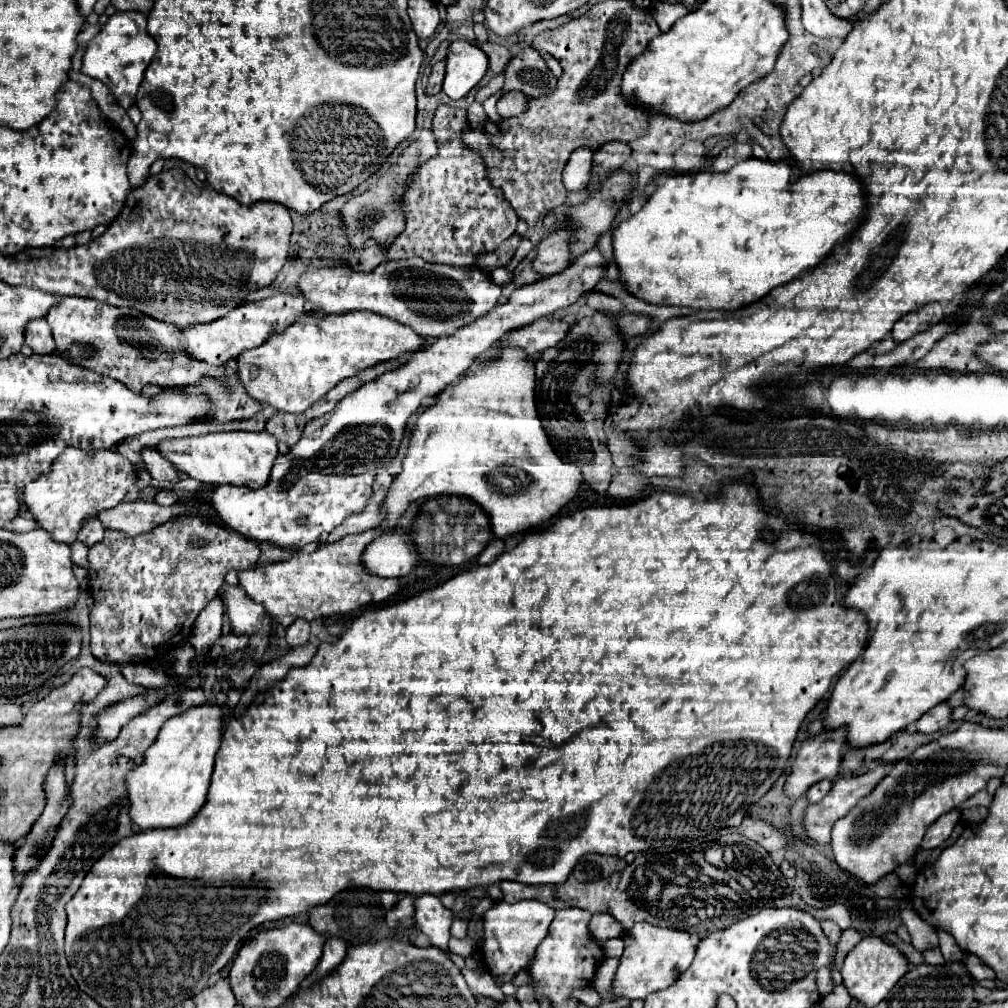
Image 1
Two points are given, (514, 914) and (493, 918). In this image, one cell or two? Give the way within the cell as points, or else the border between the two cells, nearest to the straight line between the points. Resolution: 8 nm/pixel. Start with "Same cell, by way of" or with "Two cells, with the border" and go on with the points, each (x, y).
Same cell, by way of (502, 912)

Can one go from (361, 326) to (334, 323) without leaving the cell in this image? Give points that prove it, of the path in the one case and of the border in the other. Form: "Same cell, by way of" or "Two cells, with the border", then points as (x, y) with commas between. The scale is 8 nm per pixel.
Same cell, by way of (347, 326)

